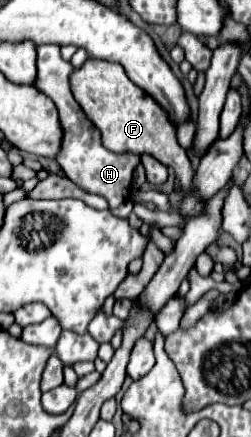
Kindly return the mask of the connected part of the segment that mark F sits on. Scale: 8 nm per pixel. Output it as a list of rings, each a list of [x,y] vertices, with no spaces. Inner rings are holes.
[[[89,57],[79,69],[71,73],[69,81],[77,103],[81,105],[85,115],[95,123],[95,127],[101,131],[105,147],[109,147],[111,151],[137,151],[139,155],[151,153],[165,167],[173,167],[177,175],[175,191],[185,191],[185,199],[179,205],[181,213],[185,217],[197,217],[205,213],[209,199],[203,199],[193,189],[195,171],[187,157],[187,151],[179,147],[175,139],[173,123],[169,123],[169,117],[165,115],[165,111],[161,111],[161,107],[155,103],[153,97],[149,97],[145,91],[141,91],[137,85],[133,85],[127,79],[127,73],[119,63],[99,61]]]

